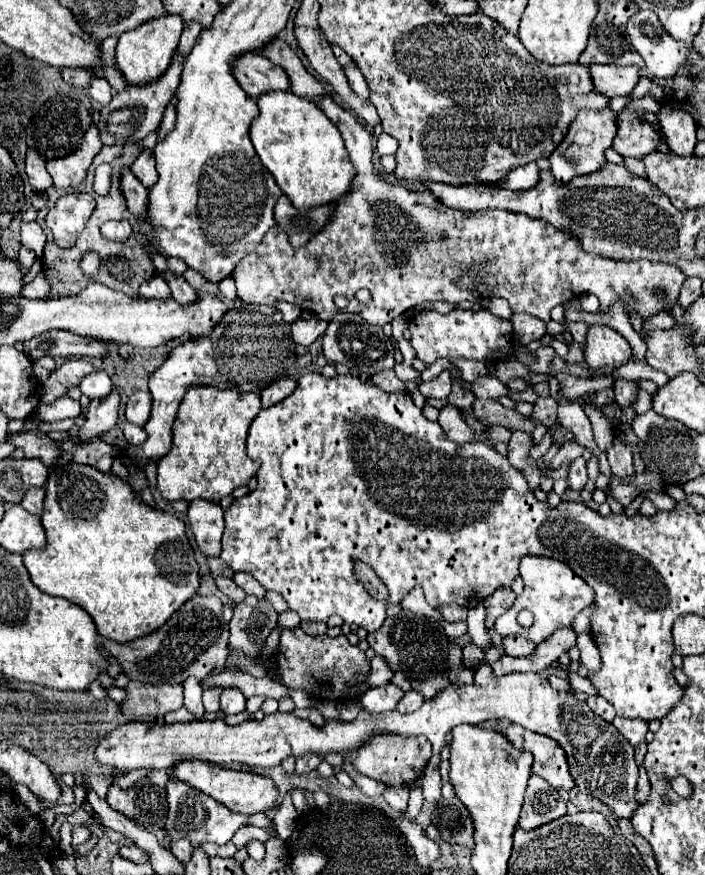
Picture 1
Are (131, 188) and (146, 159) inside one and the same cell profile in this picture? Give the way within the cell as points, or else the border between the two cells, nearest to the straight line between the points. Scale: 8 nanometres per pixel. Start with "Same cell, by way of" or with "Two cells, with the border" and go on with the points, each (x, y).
Two cells, with the border (131, 167), (136, 178), (149, 189)

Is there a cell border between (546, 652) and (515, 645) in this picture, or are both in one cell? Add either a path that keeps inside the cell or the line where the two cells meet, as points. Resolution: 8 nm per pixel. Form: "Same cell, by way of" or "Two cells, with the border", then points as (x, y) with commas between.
Two cells, with the border (503, 653), (513, 657), (529, 656), (530, 654), (532, 654), (532, 652), (535, 652), (537, 645)

